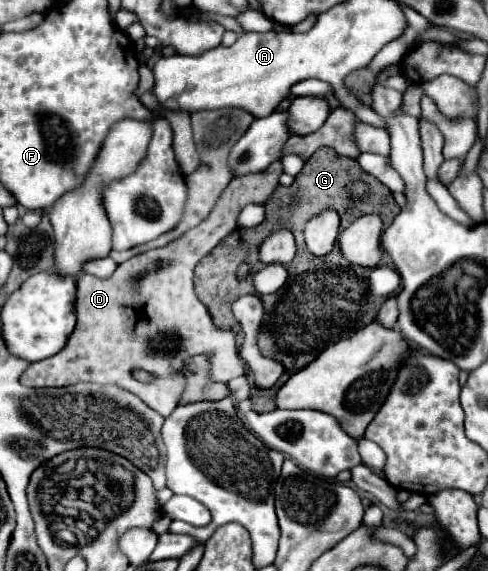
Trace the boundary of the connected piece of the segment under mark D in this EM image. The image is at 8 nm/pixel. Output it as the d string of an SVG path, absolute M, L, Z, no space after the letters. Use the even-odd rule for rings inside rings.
M275 161L265 171L235 177L229 183L229 187L223 191L221 199L217 201L215 211L211 211L211 215L201 225L187 231L177 241L173 241L173 243L169 243L161 249L145 251L145 253L121 263L109 279L97 279L97 277L85 275L85 273L79 275L79 279L77 279L77 325L75 325L75 331L71 333L67 345L57 355L31 363L31 367L21 377L21 385L65 387L65 385L75 385L75 383L81 383L81 381L99 383L99 385L117 383L119 387L139 395L151 409L159 411L163 417L167 417L167 415L173 413L173 409L181 401L181 393L183 393L183 387L185 387L183 367L185 367L185 361L189 357L201 355L201 353L211 355L211 369L213 369L211 377L213 377L213 381L227 383L227 381L243 375L245 363L239 357L239 351L237 351L237 345L235 345L235 333L219 329L213 323L207 307L197 299L195 289L193 289L193 269L223 237L227 237L237 227L237 217L239 217L239 213L245 205L249 205L249 203L265 205L271 199L275 189L279 187L279 175L281 173L283 173L283 165L281 165L281 161ZM131 279L139 279L137 289L131 287ZM135 369L143 369L147 373L151 373L153 381L151 383L137 381L135 377L131 377L131 373Z

